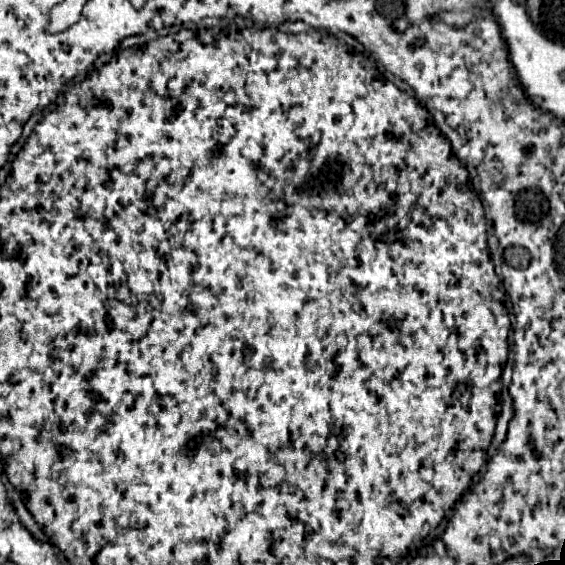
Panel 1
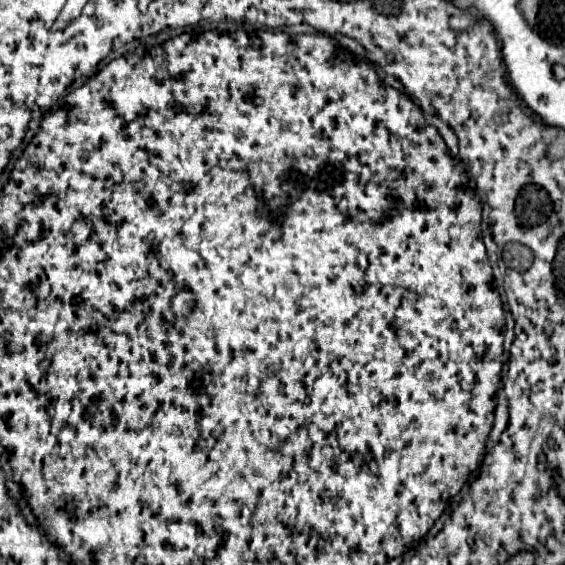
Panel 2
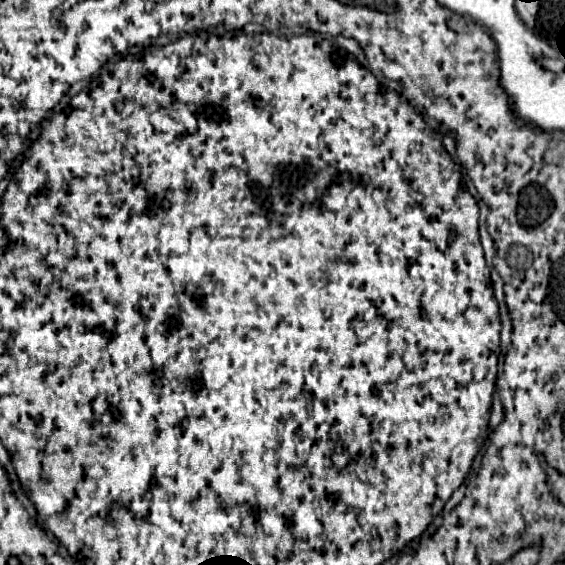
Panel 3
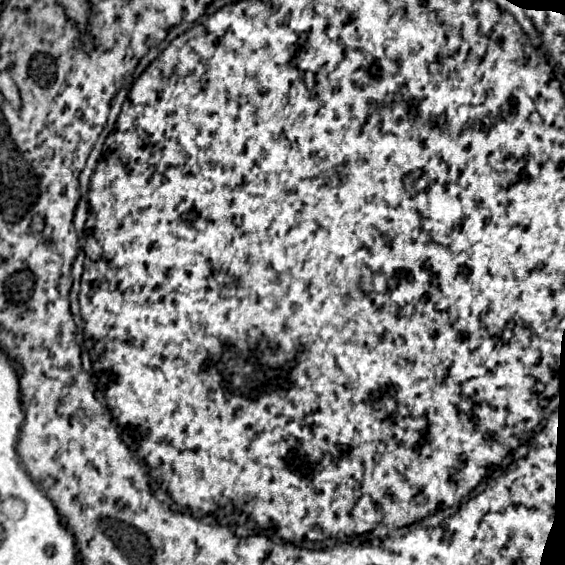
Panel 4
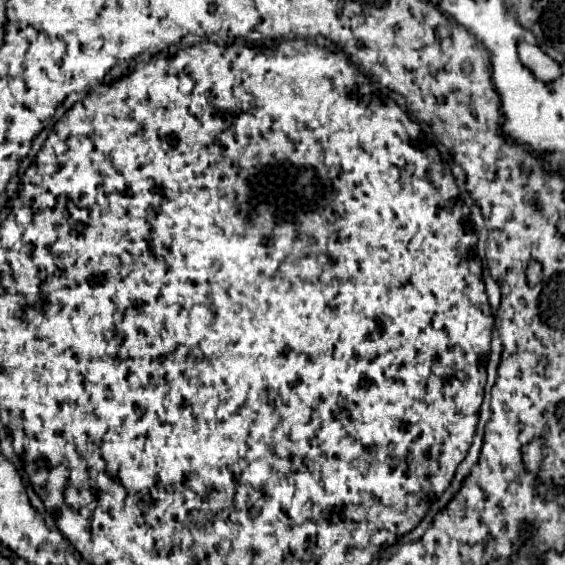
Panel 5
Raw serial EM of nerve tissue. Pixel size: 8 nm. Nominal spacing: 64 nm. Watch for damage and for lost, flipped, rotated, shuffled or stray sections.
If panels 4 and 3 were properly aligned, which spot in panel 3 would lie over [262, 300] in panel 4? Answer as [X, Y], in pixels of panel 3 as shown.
[297, 260]

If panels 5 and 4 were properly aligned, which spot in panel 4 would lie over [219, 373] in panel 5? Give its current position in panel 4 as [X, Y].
[369, 213]

